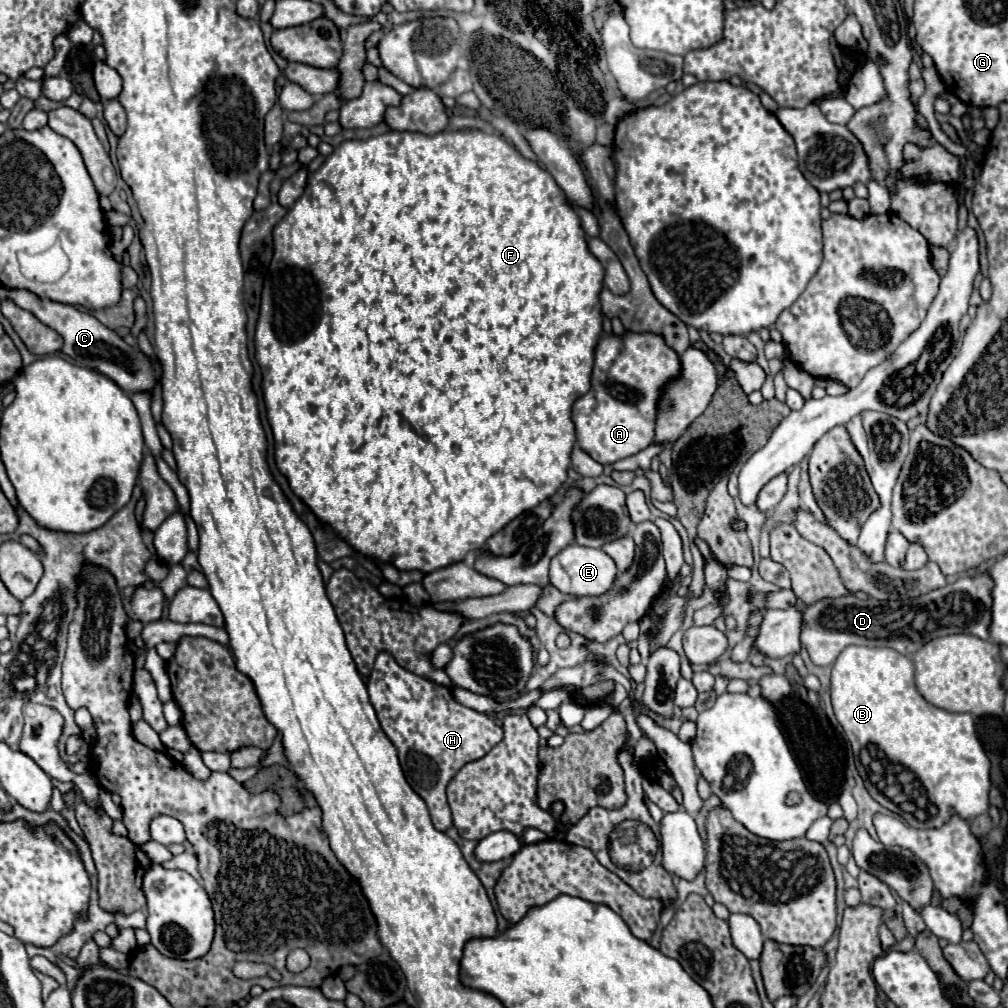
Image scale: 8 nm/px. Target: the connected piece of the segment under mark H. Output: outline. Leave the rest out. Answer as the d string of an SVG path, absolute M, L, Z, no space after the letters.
M388 652L376 656L376 664L368 678L368 694L384 734L398 750L406 780L426 802L434 826L444 832L452 826L446 784L464 764L482 758L494 744L498 744L504 734L502 728L494 718L456 702L452 688L438 686L432 680L398 666Z

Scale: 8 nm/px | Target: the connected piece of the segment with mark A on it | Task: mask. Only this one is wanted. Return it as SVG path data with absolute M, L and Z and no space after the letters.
M626 330L622 336L602 336L594 356L592 388L572 406L580 448L604 466L648 448L656 432L656 404L676 372L680 372L680 356L654 332Z

